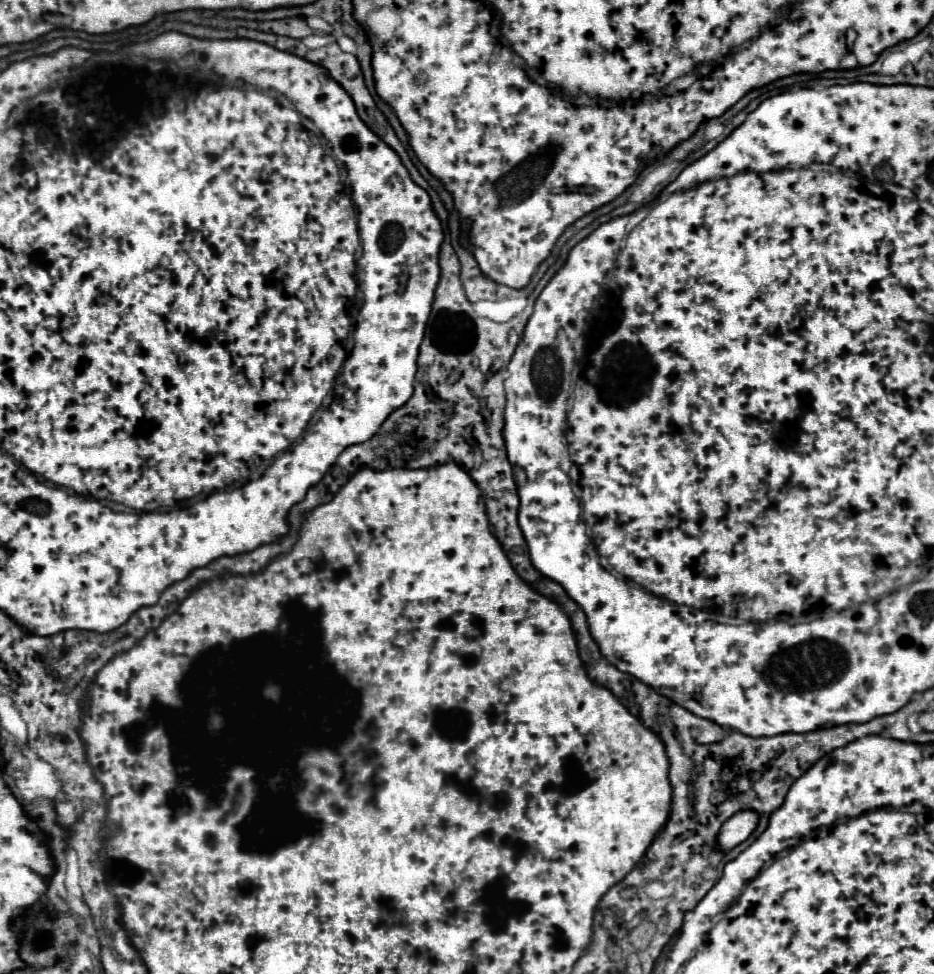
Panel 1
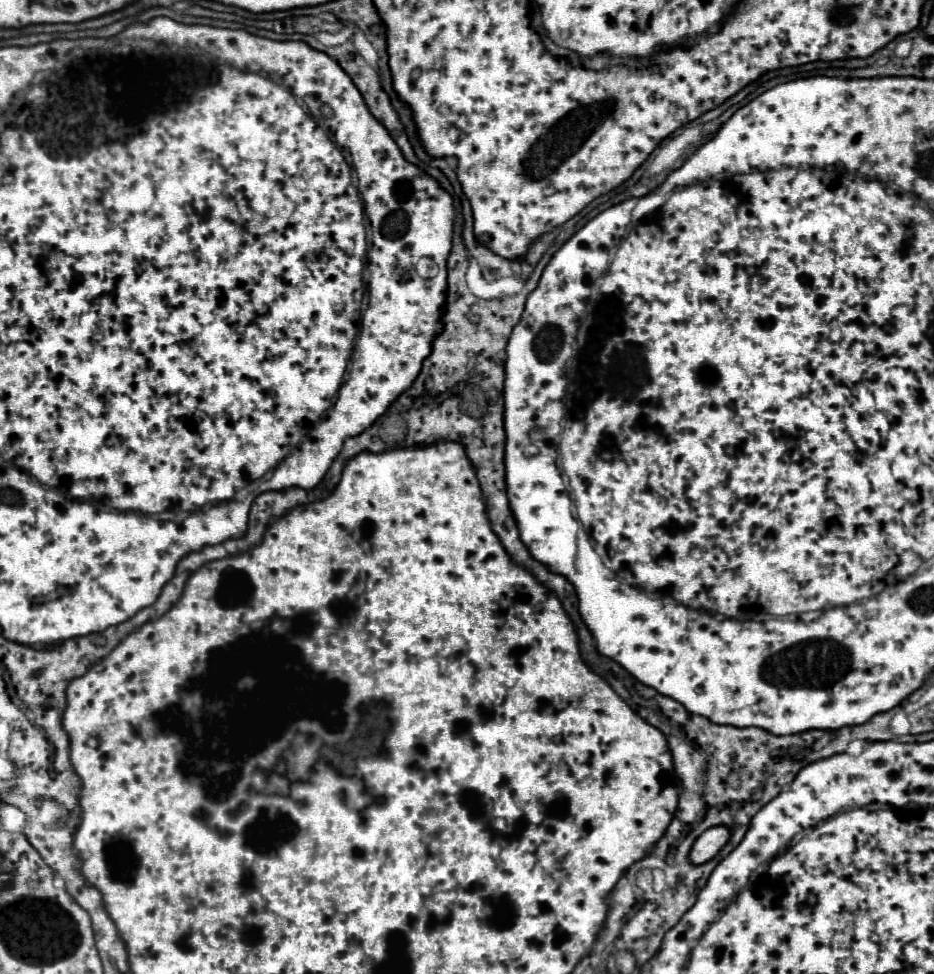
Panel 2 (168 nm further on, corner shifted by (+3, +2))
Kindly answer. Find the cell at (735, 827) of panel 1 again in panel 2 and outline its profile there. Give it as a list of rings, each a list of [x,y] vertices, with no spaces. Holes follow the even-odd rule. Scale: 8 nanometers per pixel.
[[[713,826],[695,840],[689,858],[693,864],[703,864],[711,860],[727,842],[729,842],[729,830],[725,830],[725,826]]]

